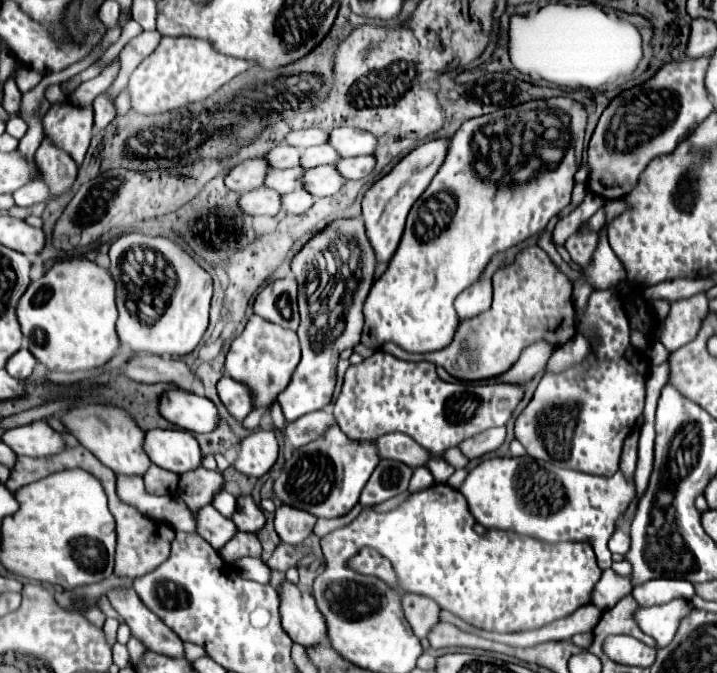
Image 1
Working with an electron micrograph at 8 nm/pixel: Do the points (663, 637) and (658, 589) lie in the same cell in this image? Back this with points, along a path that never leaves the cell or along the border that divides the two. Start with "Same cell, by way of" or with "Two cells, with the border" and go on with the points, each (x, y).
Two cells, with the border (649, 607), (666, 604), (667, 602), (670, 602), (671, 600), (677, 598), (684, 598), (685, 600), (689, 601)

